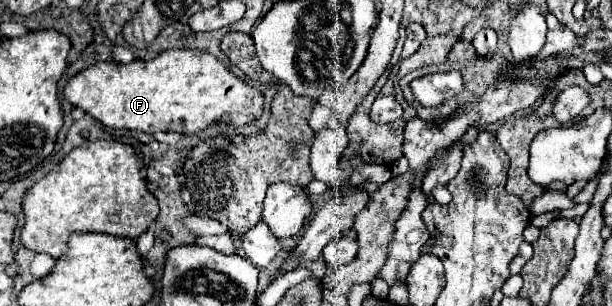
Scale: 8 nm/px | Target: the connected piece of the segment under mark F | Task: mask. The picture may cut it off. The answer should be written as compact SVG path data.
M165 50L157 54L153 60L133 60L129 64L119 62L97 62L93 66L83 68L77 72L63 90L65 100L81 108L85 114L93 116L107 128L119 130L137 130L137 132L179 132L179 134L193 134L213 120L227 120L235 126L251 124L263 112L263 98L261 92L247 86L235 74L231 74L215 56L199 50Z

